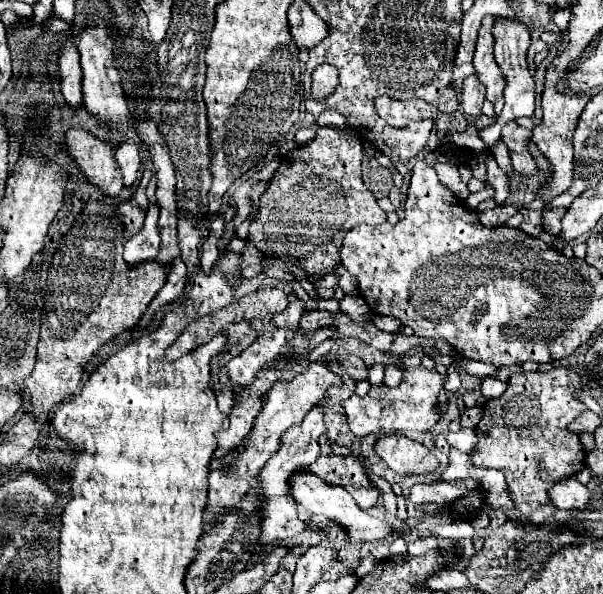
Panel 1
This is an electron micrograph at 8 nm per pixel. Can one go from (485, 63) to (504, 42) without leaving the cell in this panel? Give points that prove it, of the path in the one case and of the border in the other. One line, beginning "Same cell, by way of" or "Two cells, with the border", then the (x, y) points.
Two cells, with the border (494, 17), (494, 24), (492, 29), (494, 38), (494, 57), (505, 79), (505, 89), (503, 90), (503, 109)

